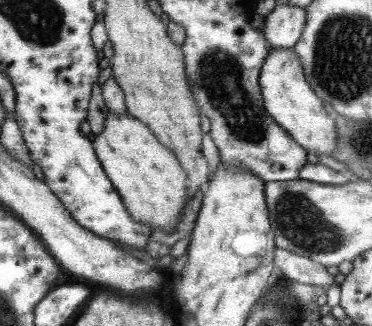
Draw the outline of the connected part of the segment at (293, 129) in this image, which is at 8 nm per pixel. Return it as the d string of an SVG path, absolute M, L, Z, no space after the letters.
M292 48L269 50L258 74L258 85L267 114L299 146L307 152L324 155L335 148L334 117L325 112L323 101L311 90L299 57Z

